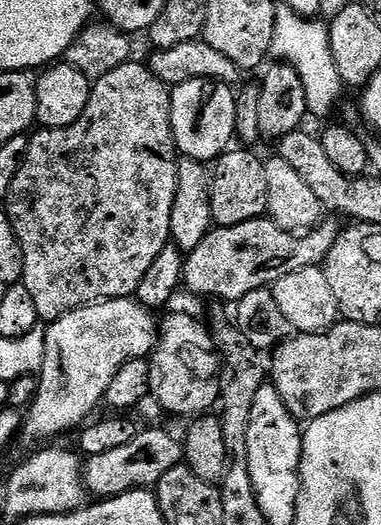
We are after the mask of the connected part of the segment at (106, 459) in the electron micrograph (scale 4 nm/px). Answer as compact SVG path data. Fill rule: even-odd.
M140 429L121 448L101 452L101 456L90 456L82 463L83 485L86 493L96 499L116 498L130 490L145 490L159 485L161 476L169 468L183 462L183 444L178 437L174 438L167 430Z

